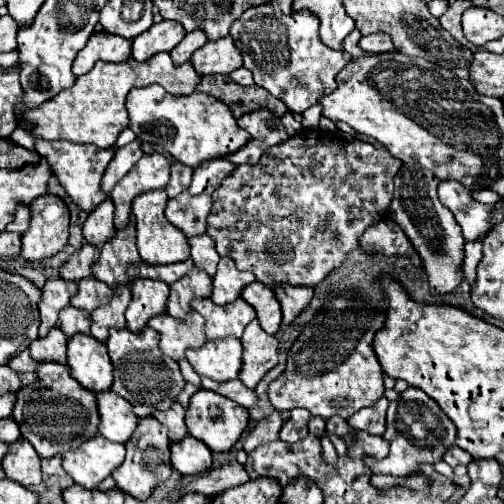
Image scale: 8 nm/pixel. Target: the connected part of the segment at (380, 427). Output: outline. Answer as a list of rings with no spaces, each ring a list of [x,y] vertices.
[[[386,390],[386,394],[380,398],[380,402],[376,402],[376,406],[358,410],[352,418],[348,418],[348,424],[356,430],[364,430],[368,434],[382,436],[386,430],[386,410],[394,398],[398,398],[398,392]]]

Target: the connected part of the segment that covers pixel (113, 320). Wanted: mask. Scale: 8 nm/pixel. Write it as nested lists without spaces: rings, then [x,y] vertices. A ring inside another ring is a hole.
[[[116,286],[116,290],[112,290],[112,300],[104,306],[98,306],[96,310],[92,310],[90,314],[90,334],[96,336],[100,342],[108,340],[108,330],[110,328],[124,328],[126,326],[126,318],[124,312],[132,300],[130,288],[128,286]]]

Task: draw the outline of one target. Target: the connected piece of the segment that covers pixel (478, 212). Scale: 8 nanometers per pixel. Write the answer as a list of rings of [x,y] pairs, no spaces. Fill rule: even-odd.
[[[440,182],[438,196],[444,206],[452,210],[466,242],[484,238],[492,228],[492,212],[496,208],[476,202],[470,190],[466,190],[466,186],[460,186],[460,182]]]

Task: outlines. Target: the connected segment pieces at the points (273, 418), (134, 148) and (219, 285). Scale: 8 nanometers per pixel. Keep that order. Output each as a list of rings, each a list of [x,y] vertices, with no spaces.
[[[274,410],[270,416],[264,416],[262,420],[258,420],[254,430],[248,432],[246,438],[244,438],[244,450],[250,454],[256,446],[260,446],[264,442],[278,440],[278,432],[280,432],[282,424],[288,420],[288,416],[290,416],[288,412]]]
[[[134,140],[130,142],[128,146],[124,148],[118,148],[112,162],[108,164],[108,170],[104,172],[104,178],[102,178],[102,190],[104,194],[110,194],[110,190],[114,188],[114,184],[128,174],[128,170],[142,158],[142,150],[140,150],[140,140]]]
[[[220,258],[218,262],[218,270],[212,278],[214,282],[214,288],[212,288],[212,300],[216,304],[228,304],[236,298],[240,298],[240,292],[246,284],[254,282],[254,274],[252,272],[240,272],[232,258]]]

